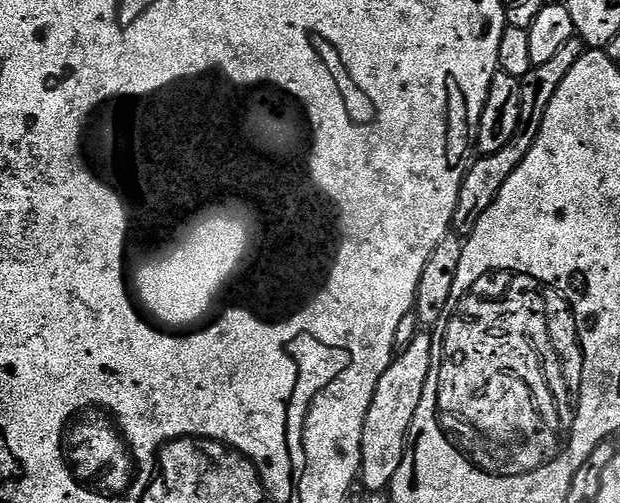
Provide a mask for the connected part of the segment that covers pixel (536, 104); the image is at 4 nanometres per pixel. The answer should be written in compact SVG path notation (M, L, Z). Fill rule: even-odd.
M578 38L565 42L564 48L549 62L534 65L529 70L529 74L521 77L523 86L521 106L523 109L521 118L517 118L517 130L513 130L513 138L509 138L509 142L505 142L505 146L501 146L501 150L488 156L480 155L479 161L471 169L468 167L464 171L463 185L461 194L457 198L457 210L453 221L454 231L460 237L466 238L473 234L477 222L481 222L481 214L485 214L485 210L489 210L489 206L493 206L497 194L501 194L501 186L505 186L505 182L509 182L509 174L513 174L513 170L517 170L517 166L521 166L521 162L525 162L525 154L529 154L529 150L533 150L533 142L537 142L537 134L541 134L543 109L549 106L549 102L553 102L553 94L557 94L557 86L561 86L565 74L569 74L569 70L573 70L573 62L577 62L577 58L581 58L584 51L585 45Z

